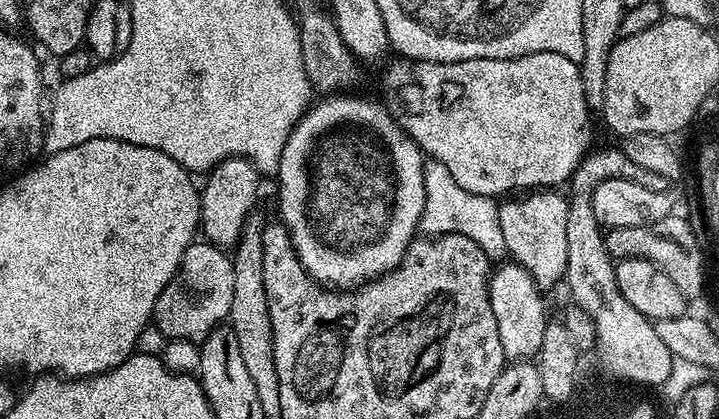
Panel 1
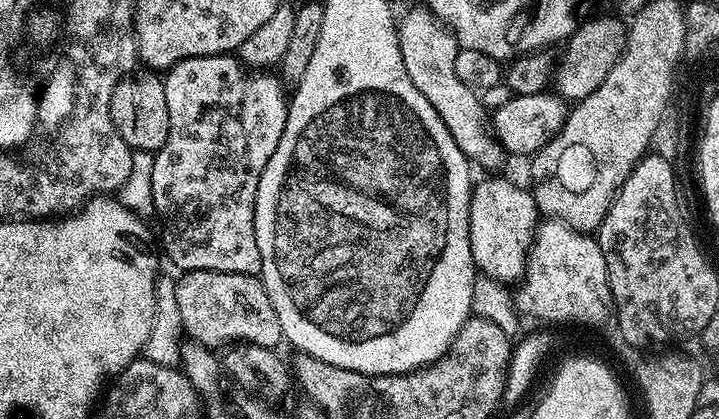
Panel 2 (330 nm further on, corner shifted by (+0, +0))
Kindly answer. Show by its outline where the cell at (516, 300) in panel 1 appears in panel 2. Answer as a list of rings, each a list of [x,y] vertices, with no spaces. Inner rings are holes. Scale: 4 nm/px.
[[[498,174],[493,176],[496,176],[493,180],[484,180],[481,184],[479,181],[472,189],[472,201],[468,207],[470,250],[472,261],[481,273],[500,284],[512,286],[523,281],[538,227],[538,211],[533,193],[527,187],[519,188],[514,181],[502,180]]]

